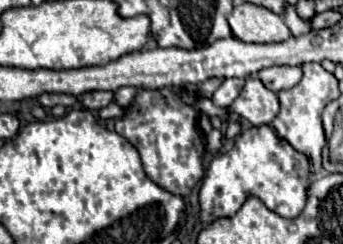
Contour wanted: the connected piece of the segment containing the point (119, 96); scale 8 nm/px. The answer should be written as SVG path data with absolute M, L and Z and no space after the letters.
M127 86L127 88L119 88L117 92L115 92L115 102L119 104L119 106L131 106L131 102L135 100L135 94L139 92L139 88L133 88L133 86Z

